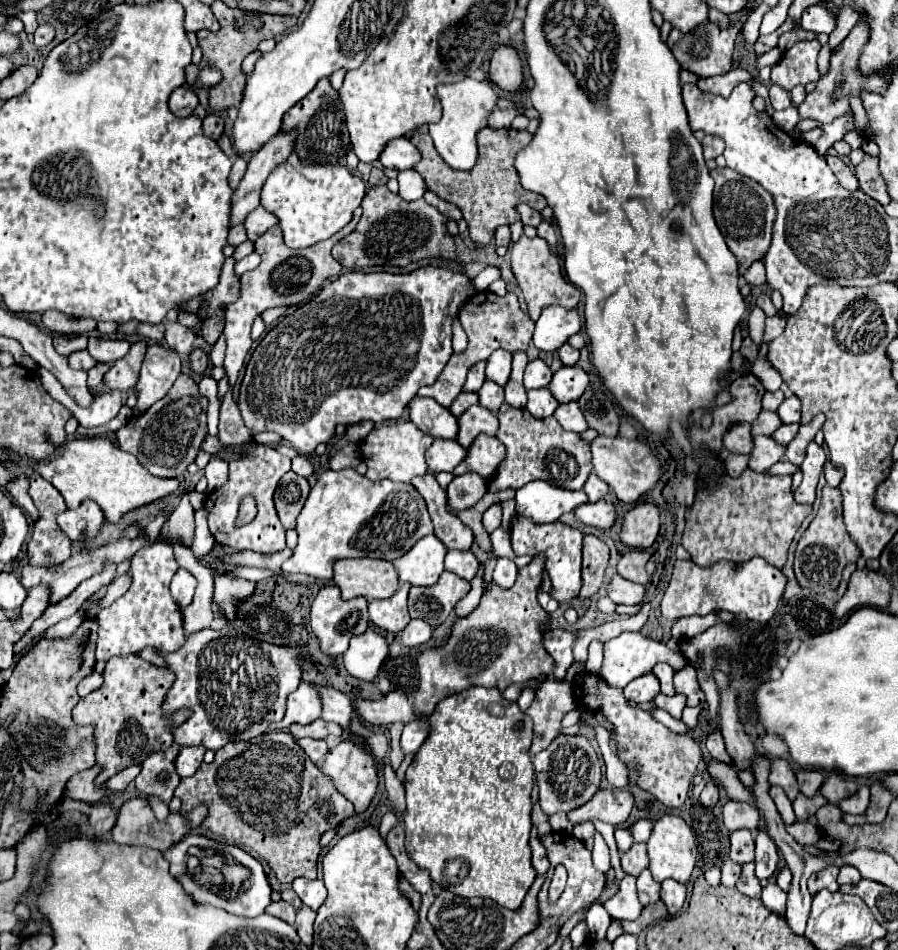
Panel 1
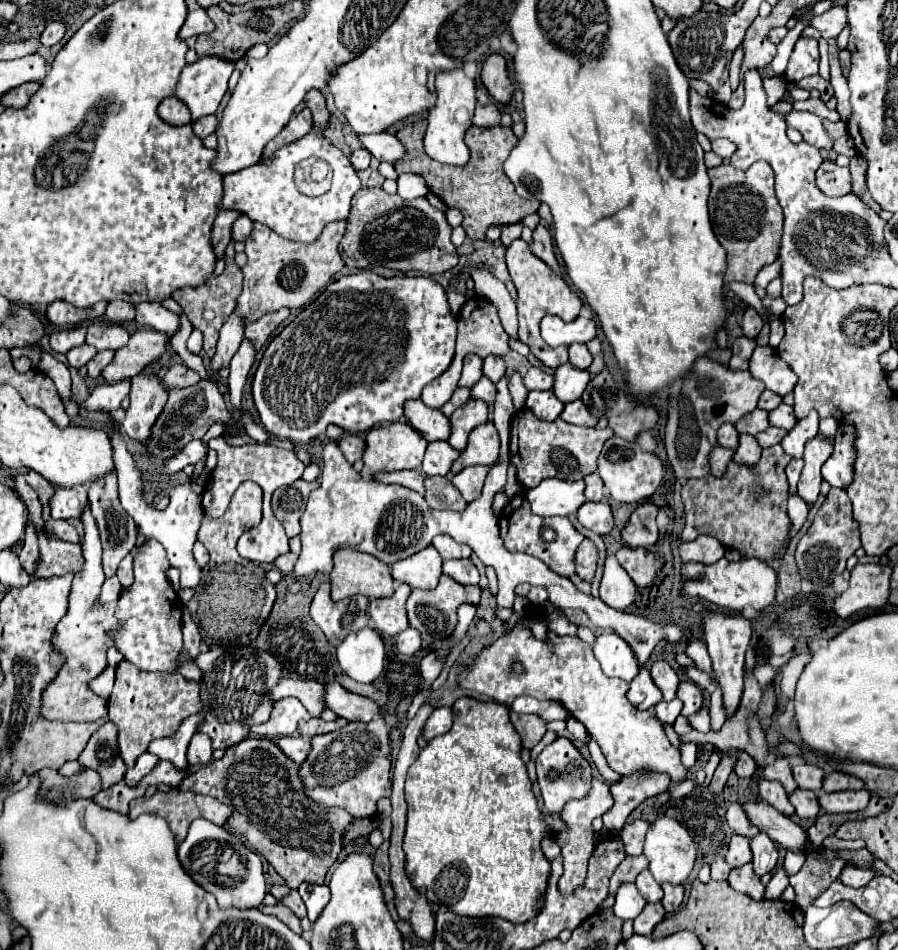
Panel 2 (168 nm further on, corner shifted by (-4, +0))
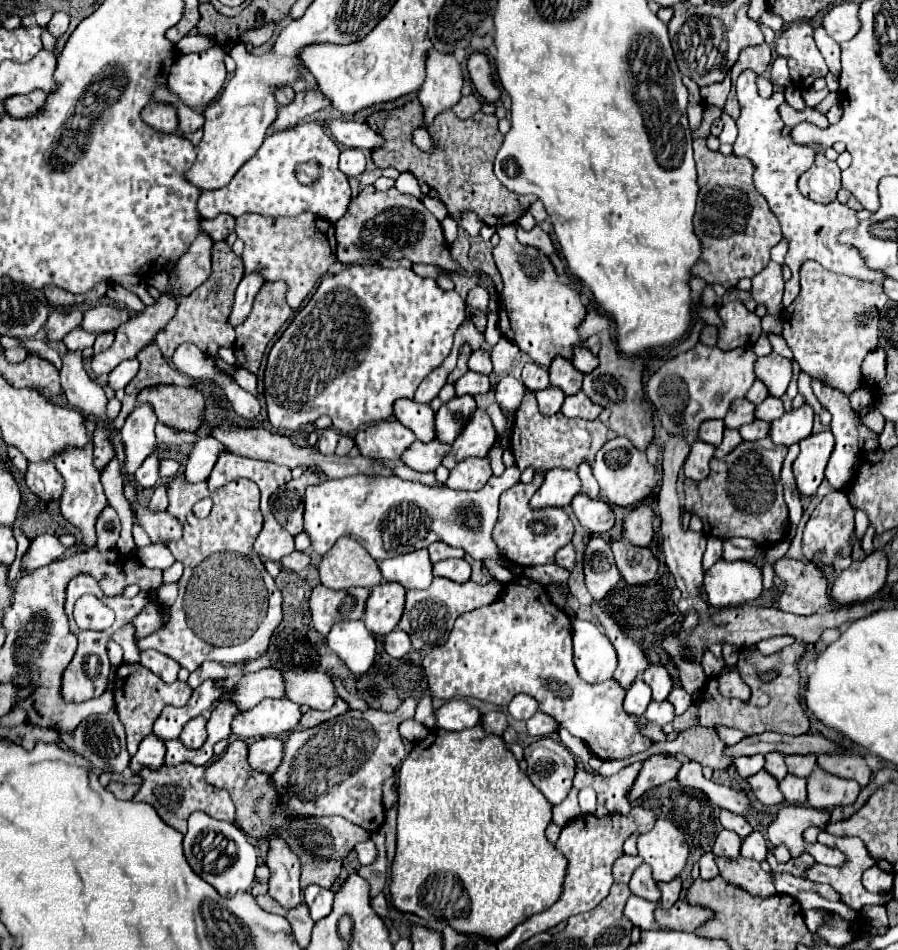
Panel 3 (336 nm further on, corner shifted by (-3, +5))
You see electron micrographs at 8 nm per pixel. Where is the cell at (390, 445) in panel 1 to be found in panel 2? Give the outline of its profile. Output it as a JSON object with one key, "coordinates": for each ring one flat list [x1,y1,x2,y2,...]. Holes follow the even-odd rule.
{"coordinates":[[400,421,368,431,364,441,366,441,366,449,364,449,364,455,362,455,364,469,360,471,360,475,368,481,372,479,372,473,378,473,378,471,420,469,422,457,424,457,426,445,428,445,428,441,414,427,410,427,408,423,400,423]]}

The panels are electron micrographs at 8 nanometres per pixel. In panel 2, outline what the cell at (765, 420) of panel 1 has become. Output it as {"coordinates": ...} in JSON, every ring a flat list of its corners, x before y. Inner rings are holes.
{"coordinates":[[754,409,754,413,744,415,738,423,734,423,738,433,748,433,748,435,758,435,762,429,770,427,768,423,768,411,764,409]]}

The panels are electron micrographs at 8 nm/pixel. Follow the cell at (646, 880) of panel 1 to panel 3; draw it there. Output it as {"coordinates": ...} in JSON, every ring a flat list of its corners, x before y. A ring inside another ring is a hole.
{"coordinates":[[641,864,635,872,633,872,633,878,629,882,629,888,635,896,641,896,649,902,659,902,659,888,657,888,657,882,653,880,653,874,649,872,649,866,647,864]]}

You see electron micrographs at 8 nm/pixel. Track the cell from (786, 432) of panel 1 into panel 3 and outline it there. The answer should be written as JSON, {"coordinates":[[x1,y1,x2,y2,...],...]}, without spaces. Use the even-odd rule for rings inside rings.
{"coordinates":[[755,420,747,426,741,426,739,428,739,434,745,438,745,440,761,440,769,434,769,422,761,422,761,420]]}

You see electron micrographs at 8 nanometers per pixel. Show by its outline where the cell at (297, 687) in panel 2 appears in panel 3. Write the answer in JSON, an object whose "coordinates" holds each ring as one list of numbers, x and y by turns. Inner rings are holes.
{"coordinates":[[263,668,255,674,243,676,235,688,231,700,241,708,255,708,263,698,283,698,285,696,285,680,281,680,281,670]]}

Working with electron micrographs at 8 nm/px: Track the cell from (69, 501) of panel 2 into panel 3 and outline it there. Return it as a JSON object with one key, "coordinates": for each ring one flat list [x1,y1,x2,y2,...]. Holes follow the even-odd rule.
{"coordinates":[[29,462,25,480,29,490,45,502,61,500,63,496,65,482,61,480,61,474,57,472,57,468,49,462]]}

